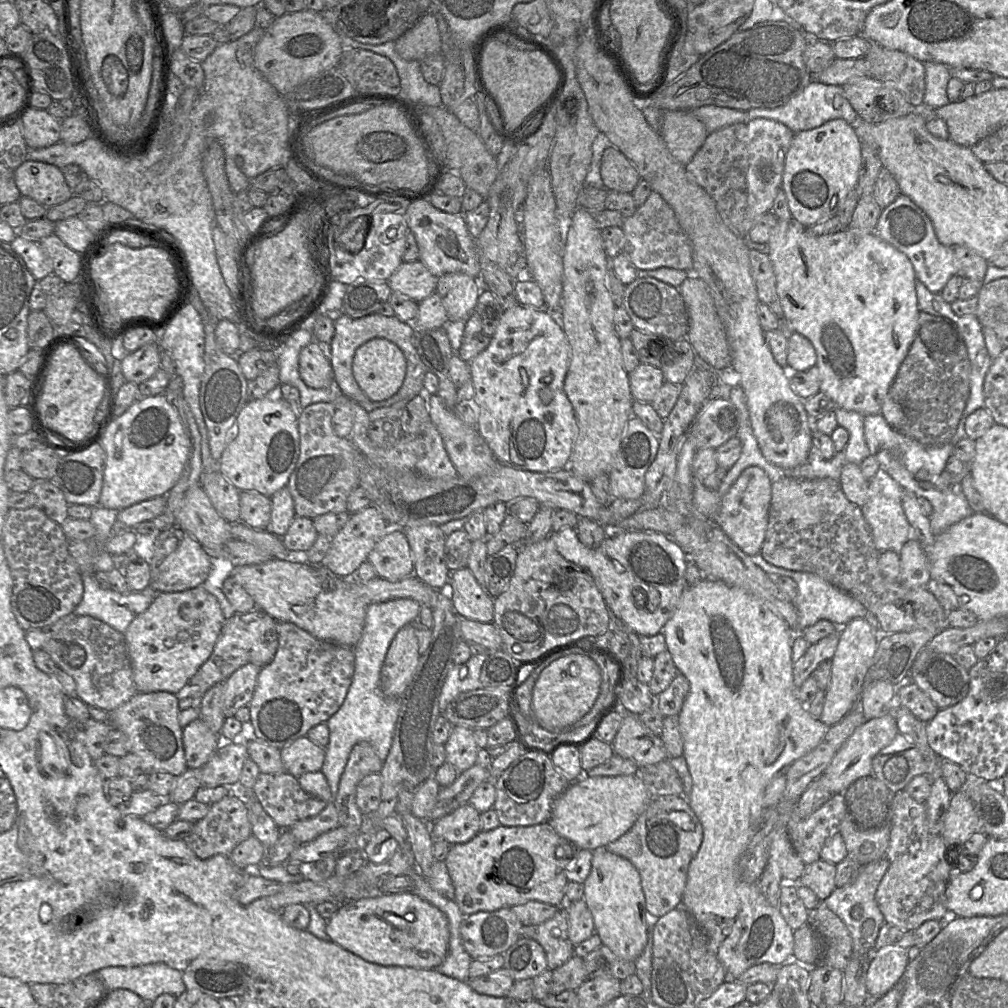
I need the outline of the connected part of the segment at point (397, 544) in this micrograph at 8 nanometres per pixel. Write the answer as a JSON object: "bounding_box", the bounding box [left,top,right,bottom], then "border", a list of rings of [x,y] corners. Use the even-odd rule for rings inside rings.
{"bounding_box":[367,528,414,581],"border":[[[392,528],[381,538],[369,553],[367,561],[375,568],[379,577],[397,581],[414,573],[414,561],[407,538],[401,528]]]}

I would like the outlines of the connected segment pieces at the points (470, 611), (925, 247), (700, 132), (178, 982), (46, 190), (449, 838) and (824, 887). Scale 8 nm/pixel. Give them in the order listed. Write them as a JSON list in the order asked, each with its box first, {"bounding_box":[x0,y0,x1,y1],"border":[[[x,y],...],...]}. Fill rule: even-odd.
[{"bounding_box":[448,567,494,623],"border":[[[468,567],[450,572],[448,594],[459,616],[482,623],[493,621],[494,598],[478,583]]]},{"bounding_box":[874,193,957,293],"border":[[[901,193],[883,209],[874,232],[908,257],[916,279],[930,292],[940,293],[948,280],[957,275],[953,248],[939,242],[930,218],[908,196]]]},{"bounding_box":[659,110,708,165],"border":[[[665,110],[659,134],[673,157],[686,165],[703,145],[708,131],[690,110]]]},{"bounding_box":[97,963,187,1002],"border":[[[151,963],[133,967],[110,966],[97,971],[107,991],[128,989],[135,992],[146,1002],[153,1002],[159,995],[170,993],[179,997],[187,988],[183,982],[183,971],[174,969],[165,963]]]},{"bounding_box":[13,160,72,207],"border":[[[25,160],[13,170],[14,182],[21,196],[33,199],[44,207],[51,207],[65,202],[72,196],[72,191],[65,182],[64,176],[55,165],[40,161]]]},{"bounding_box":[430,803,480,844],"border":[[[467,803],[452,813],[430,824],[430,831],[434,841],[447,841],[450,844],[461,844],[470,841],[479,832],[480,812]]]},{"bounding_box":[799,859,836,901],"border":[[[819,859],[805,865],[805,871],[799,880],[800,885],[810,888],[820,901],[828,898],[835,886],[836,865]]]}]

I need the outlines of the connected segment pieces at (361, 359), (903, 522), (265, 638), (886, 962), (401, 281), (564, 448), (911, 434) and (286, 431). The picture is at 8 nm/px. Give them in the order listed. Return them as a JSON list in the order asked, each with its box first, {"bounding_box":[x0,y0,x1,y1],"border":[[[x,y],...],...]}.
[{"bounding_box":[352,338,406,401],"border":[[[373,338],[356,350],[352,372],[357,384],[371,401],[383,401],[401,387],[406,374],[406,359],[396,344],[384,338]]]},{"bounding_box":[860,468,912,554],"border":[[[881,468],[869,481],[867,500],[860,508],[871,528],[874,545],[879,552],[892,550],[900,554],[904,544],[912,537],[912,527],[902,507],[903,491],[901,486]]]},{"bounding_box":[190,608,278,696],"border":[[[256,608],[247,613],[235,613],[225,619],[212,654],[190,679],[203,696],[214,685],[226,681],[237,669],[251,663],[263,668],[269,664],[278,648],[277,620]]]},{"bounding_box":[865,947,909,1002],"border":[[[883,947],[872,953],[865,974],[871,1002],[882,998],[899,983],[909,961],[908,948]]]},{"bounding_box":[386,260,438,303],"border":[[[416,260],[402,262],[386,282],[392,292],[399,292],[419,303],[436,292],[438,278]]]},{"bounding_box":[469,303,577,472],"border":[[[517,303],[503,311],[490,343],[469,362],[478,407],[476,427],[501,464],[532,472],[568,467],[577,437],[574,409],[564,391],[570,360],[571,347],[556,313]]]},{"bounding_box":[890,311,970,448],"border":[[[920,311],[915,338],[890,388],[890,395],[902,406],[906,416],[899,432],[927,447],[938,448],[948,444],[957,431],[970,395],[969,375],[967,348],[955,323],[948,318]]]},{"bounding_box":[219,396,299,497],"border":[[[266,396],[247,402],[241,409],[235,422],[233,438],[219,460],[219,472],[239,491],[256,490],[264,496],[271,497],[277,490],[287,486],[289,477],[296,466],[299,452],[297,410],[280,396]]]}]

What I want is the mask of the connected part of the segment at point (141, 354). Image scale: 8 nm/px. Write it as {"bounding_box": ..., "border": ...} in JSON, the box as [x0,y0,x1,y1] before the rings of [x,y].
{"bounding_box":[121,343,161,383],"border":[[[150,343],[128,354],[121,367],[126,382],[143,383],[161,368],[159,344]]]}

